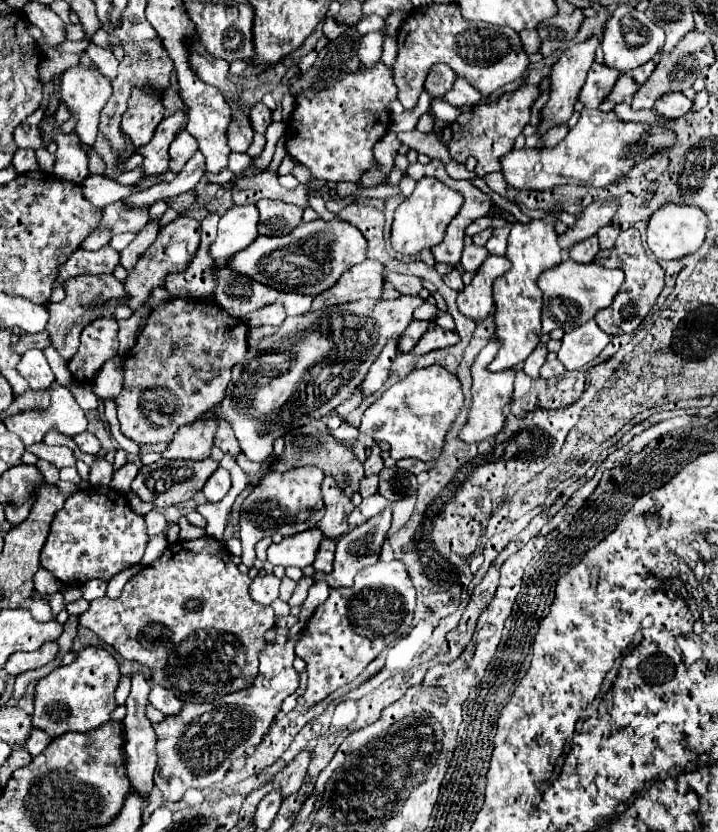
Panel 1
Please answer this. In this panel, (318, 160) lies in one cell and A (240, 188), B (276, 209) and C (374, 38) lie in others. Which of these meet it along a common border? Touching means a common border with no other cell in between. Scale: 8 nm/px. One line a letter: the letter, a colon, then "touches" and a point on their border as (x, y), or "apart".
A: touches (320, 178)
B: apart
C: touches (370, 66)

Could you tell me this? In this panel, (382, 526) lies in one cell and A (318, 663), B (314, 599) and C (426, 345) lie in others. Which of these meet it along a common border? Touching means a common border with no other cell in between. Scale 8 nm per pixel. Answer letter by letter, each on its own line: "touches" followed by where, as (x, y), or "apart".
A: touches (354, 577)
B: touches (323, 581)
C: apart

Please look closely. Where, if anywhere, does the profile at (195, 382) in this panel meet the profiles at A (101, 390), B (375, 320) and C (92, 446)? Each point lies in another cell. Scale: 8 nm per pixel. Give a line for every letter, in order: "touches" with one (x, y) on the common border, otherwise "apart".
A: touches (123, 378)
B: touches (231, 377)
C: apart

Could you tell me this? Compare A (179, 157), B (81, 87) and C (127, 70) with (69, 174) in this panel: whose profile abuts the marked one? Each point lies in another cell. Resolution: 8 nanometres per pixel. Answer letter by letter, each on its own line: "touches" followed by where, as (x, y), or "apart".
A: apart
B: touches (78, 135)
C: apart

